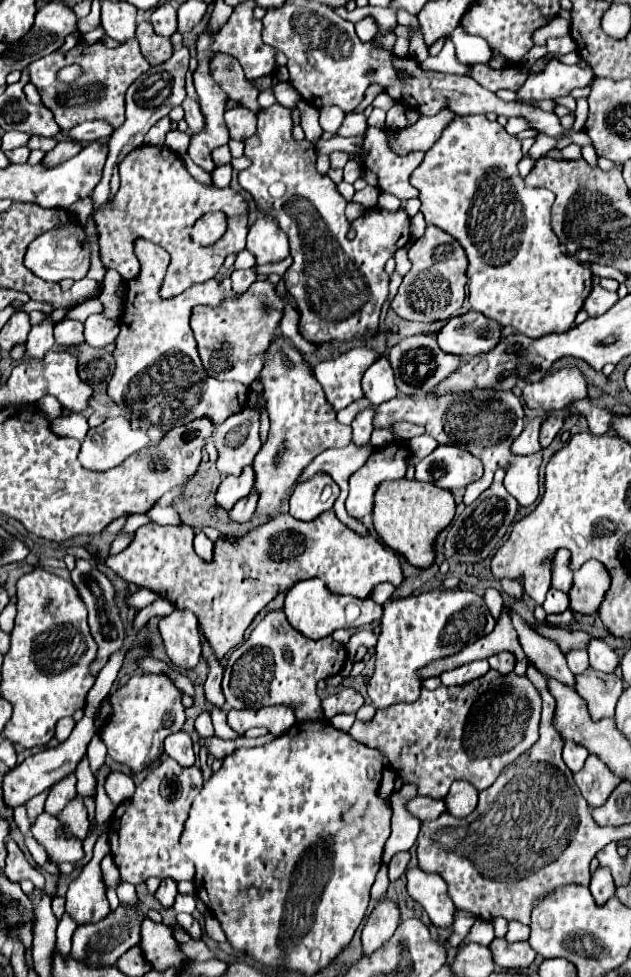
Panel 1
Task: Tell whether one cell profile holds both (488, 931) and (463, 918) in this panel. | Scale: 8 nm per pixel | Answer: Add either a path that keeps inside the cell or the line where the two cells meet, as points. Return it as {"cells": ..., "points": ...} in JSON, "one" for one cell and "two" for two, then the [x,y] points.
{"cells":"two","points":[[459,948],[461,941],[464,938],[466,938],[469,929],[471,929],[471,927],[474,925],[475,919]]}

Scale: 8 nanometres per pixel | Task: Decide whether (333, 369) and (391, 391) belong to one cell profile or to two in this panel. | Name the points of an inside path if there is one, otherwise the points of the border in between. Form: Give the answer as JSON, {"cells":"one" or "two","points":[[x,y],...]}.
{"cells":"two","points":[[365,397],[361,385],[364,372],[383,355]]}

